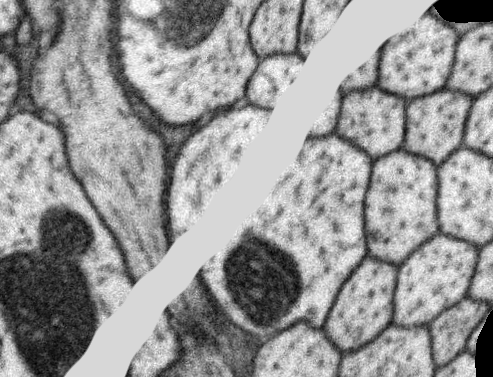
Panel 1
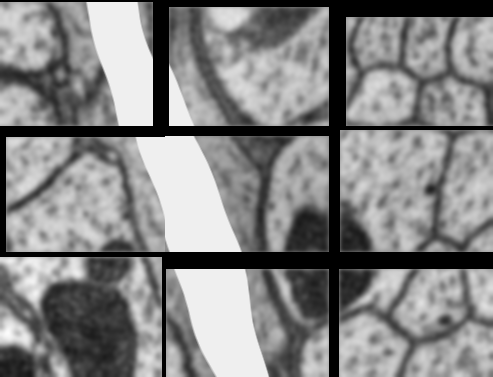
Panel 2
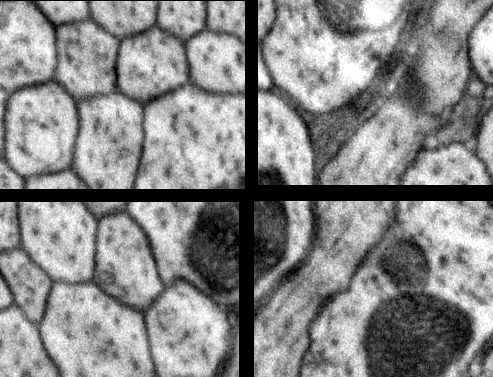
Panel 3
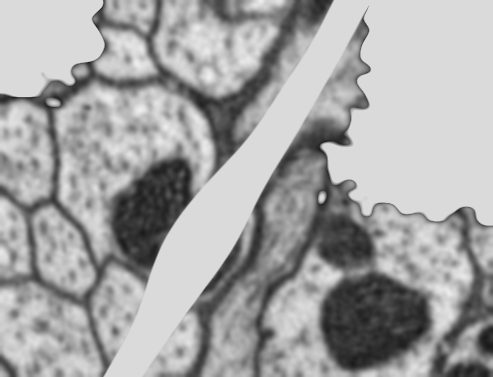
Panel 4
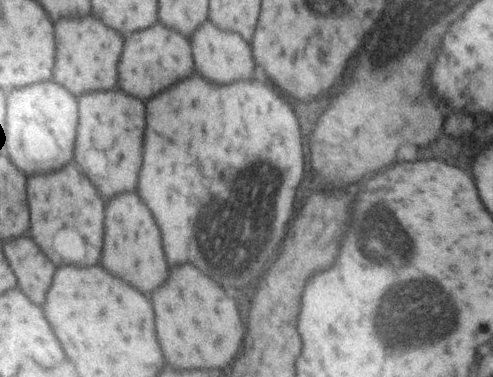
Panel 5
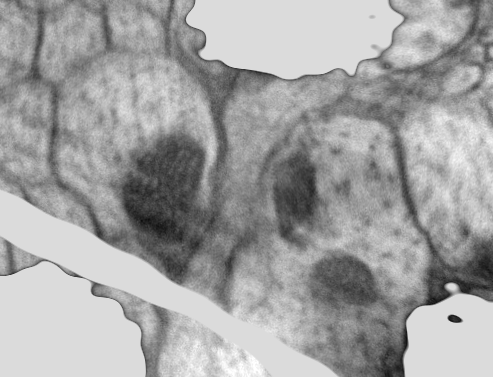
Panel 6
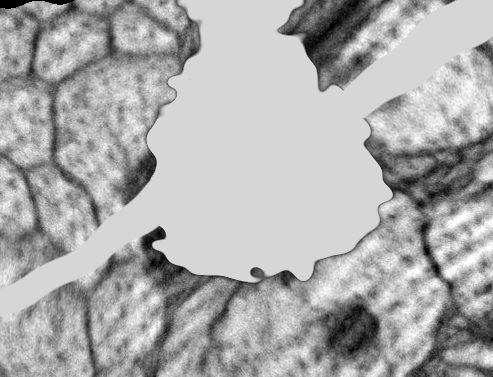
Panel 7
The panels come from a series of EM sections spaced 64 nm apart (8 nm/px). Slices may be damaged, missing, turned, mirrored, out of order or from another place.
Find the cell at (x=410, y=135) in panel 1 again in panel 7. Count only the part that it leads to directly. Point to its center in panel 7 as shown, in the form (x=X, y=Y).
(x=5, y=38)

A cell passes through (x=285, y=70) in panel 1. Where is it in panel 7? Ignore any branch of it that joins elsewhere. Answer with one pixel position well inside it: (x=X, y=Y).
(x=133, y=32)

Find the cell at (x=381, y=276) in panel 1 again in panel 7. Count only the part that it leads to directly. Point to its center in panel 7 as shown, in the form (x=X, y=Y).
(x=68, y=215)

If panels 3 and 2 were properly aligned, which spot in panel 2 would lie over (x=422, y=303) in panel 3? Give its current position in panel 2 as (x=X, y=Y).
(x=93, y=290)

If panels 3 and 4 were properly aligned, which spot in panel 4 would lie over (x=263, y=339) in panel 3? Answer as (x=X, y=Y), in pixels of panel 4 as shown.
(x=223, y=344)

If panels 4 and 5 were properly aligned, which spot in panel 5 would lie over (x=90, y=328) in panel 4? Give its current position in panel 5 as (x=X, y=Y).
(x=150, y=334)

